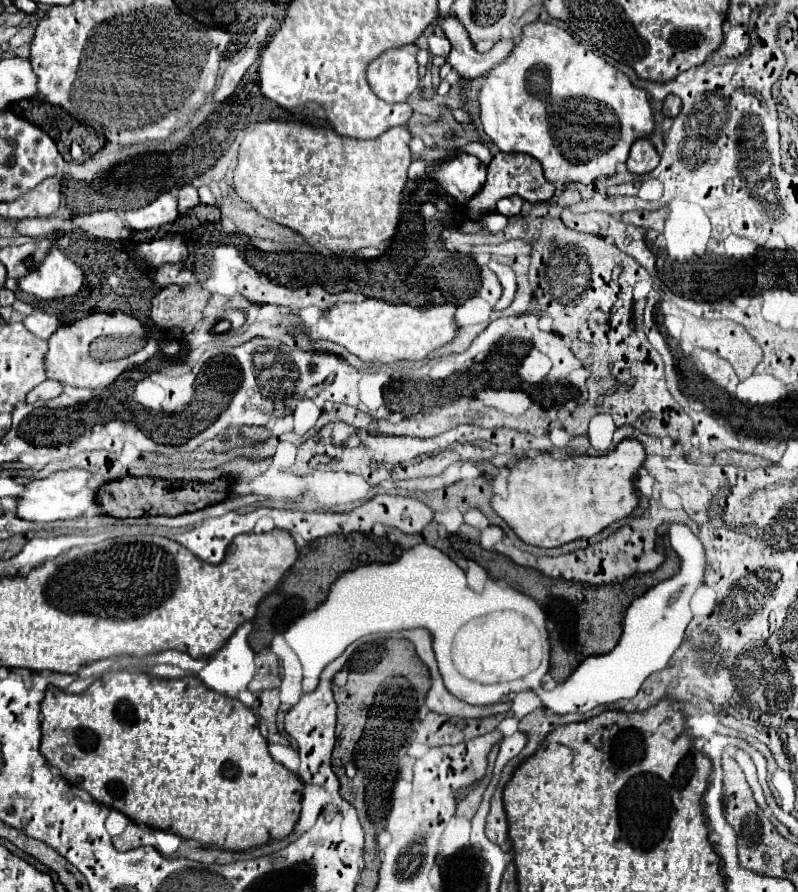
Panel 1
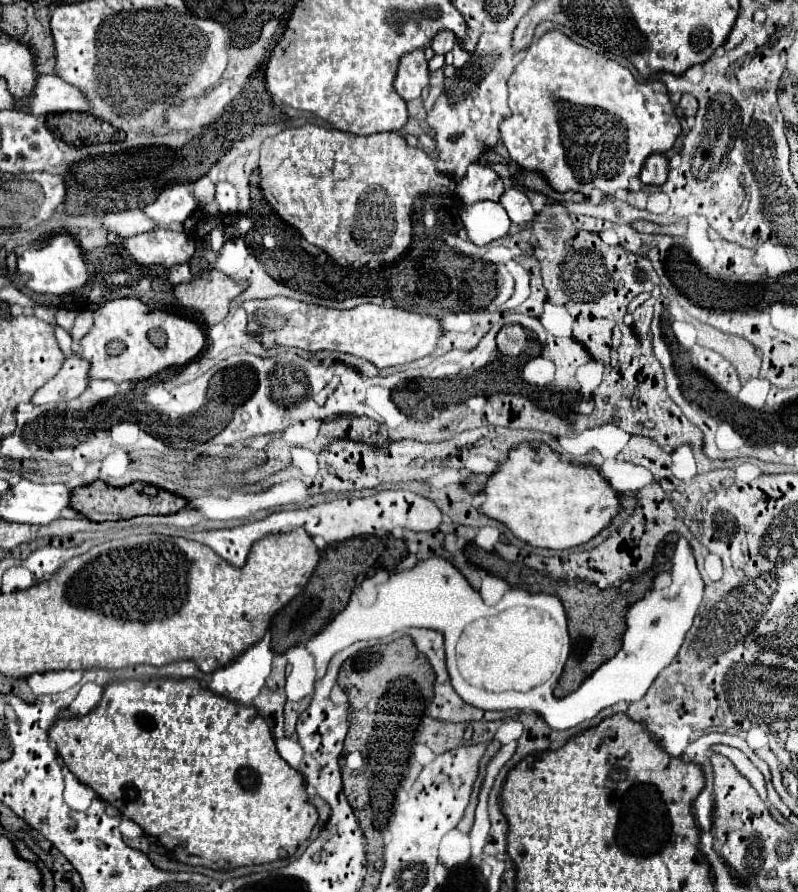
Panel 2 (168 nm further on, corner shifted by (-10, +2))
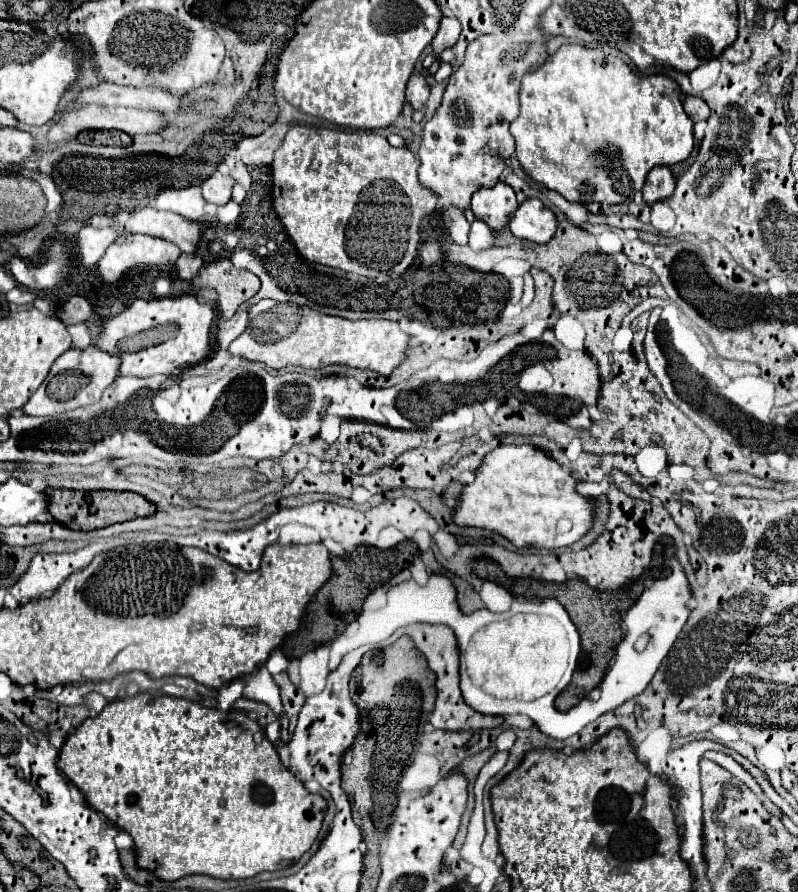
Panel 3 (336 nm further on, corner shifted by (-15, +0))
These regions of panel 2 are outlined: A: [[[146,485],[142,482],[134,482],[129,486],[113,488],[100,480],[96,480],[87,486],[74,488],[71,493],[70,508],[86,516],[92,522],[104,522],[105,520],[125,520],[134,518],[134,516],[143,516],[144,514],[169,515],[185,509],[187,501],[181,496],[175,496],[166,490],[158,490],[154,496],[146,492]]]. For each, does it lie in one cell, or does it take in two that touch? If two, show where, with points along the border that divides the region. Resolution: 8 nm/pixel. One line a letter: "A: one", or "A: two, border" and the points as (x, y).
A: one

